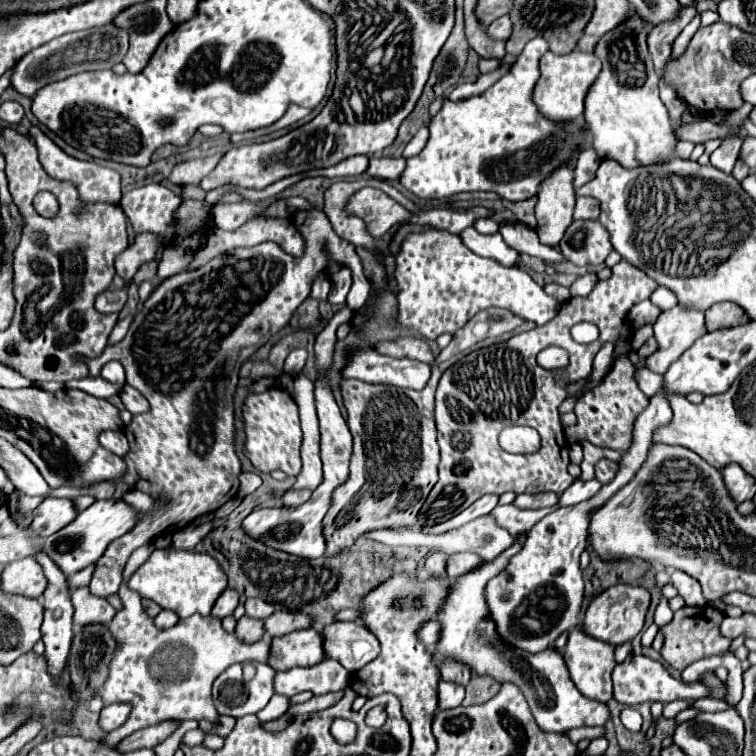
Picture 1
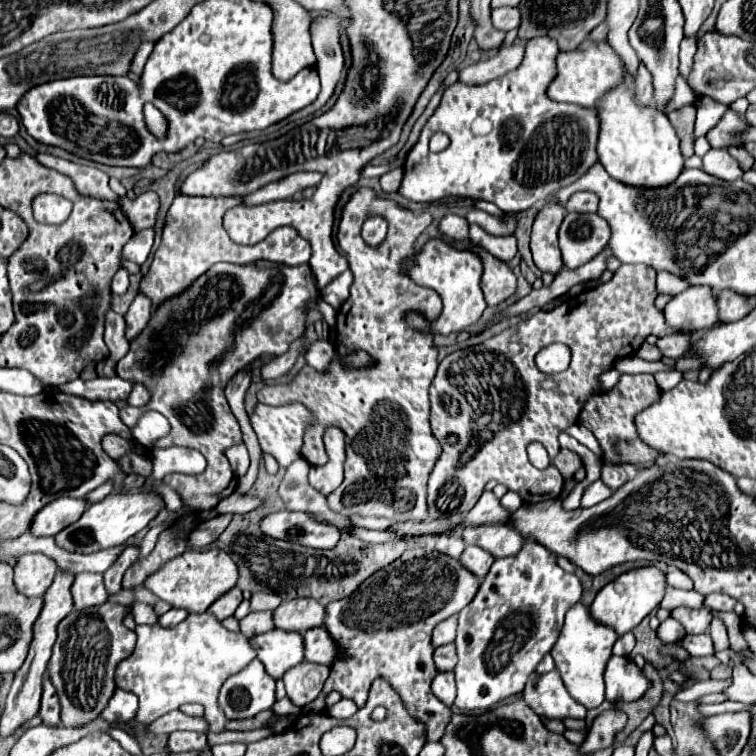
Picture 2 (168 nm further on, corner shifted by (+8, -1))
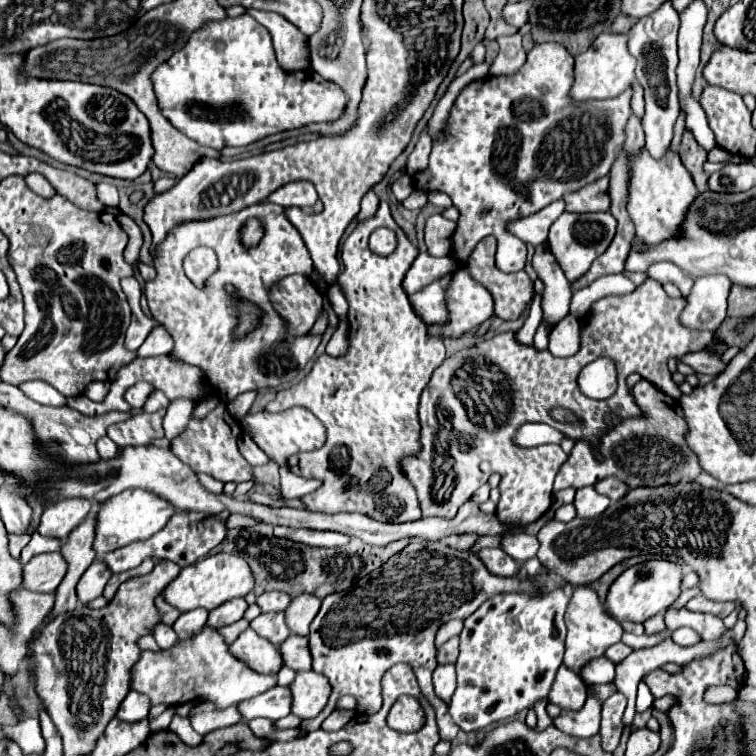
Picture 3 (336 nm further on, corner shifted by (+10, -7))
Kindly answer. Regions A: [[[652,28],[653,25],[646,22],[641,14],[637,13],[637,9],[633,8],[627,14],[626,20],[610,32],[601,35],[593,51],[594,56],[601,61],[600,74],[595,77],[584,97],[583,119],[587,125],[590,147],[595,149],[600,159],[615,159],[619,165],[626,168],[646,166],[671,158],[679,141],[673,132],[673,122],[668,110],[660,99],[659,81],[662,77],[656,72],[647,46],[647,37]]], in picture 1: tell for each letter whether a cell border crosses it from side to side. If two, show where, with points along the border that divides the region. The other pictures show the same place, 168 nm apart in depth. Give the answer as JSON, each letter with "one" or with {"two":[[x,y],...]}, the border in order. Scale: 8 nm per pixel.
{"A":"one"}

